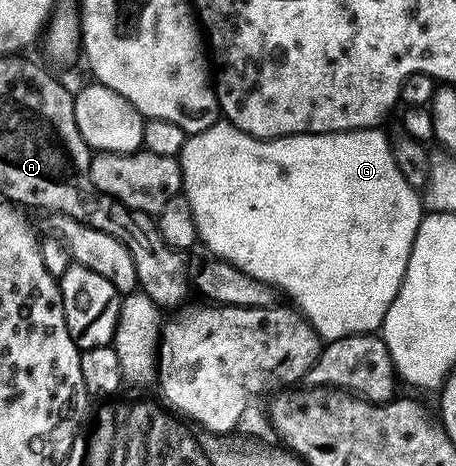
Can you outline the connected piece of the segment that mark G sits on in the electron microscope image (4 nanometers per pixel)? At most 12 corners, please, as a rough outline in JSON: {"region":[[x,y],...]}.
{"region":[[377,128],[181,147],[200,243],[373,334],[423,200]]}

